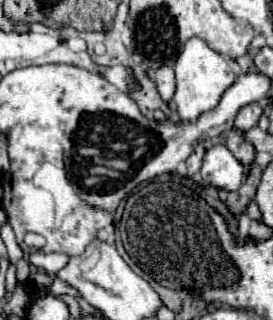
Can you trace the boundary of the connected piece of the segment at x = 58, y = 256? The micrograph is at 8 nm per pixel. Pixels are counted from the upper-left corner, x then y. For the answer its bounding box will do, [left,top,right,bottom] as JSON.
[30,251,68,273]

